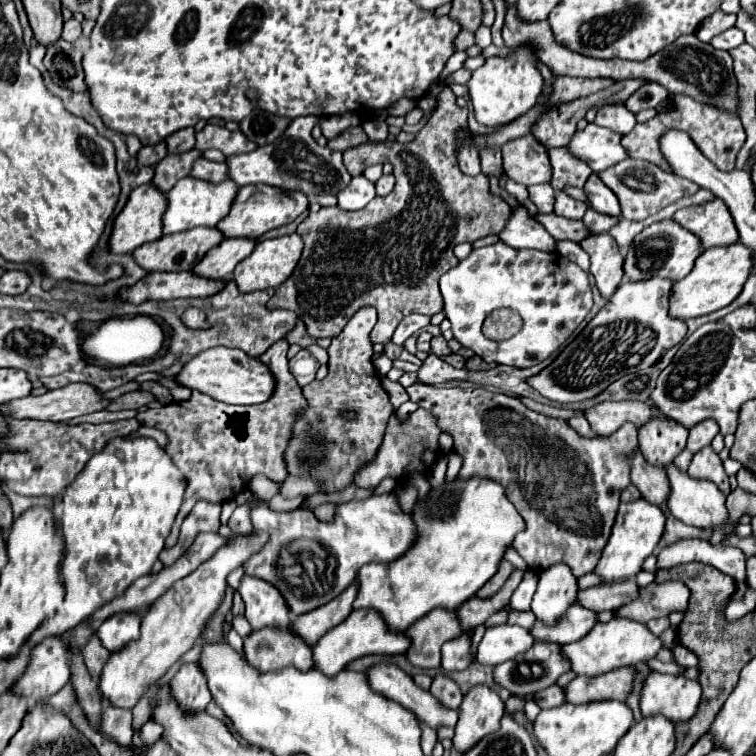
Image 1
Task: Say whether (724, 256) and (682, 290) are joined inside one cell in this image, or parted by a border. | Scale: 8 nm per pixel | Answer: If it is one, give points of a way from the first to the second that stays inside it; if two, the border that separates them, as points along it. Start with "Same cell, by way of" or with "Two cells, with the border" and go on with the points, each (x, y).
Same cell, by way of (697, 276)

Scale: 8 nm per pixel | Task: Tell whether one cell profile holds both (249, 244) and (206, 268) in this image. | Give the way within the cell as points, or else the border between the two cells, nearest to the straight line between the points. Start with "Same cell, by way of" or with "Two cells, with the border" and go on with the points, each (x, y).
Same cell, by way of (234, 248)

